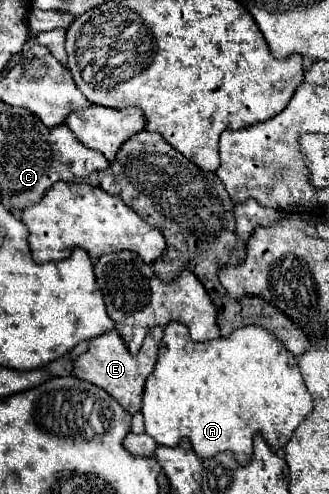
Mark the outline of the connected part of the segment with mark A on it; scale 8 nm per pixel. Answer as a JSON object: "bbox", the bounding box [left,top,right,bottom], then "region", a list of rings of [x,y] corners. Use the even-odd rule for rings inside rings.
{"bbox":[143,323,313,465],"region":[[[169,323],[165,327],[165,335],[163,335],[163,341],[161,341],[161,349],[159,349],[159,359],[157,359],[157,365],[155,365],[155,371],[147,377],[147,385],[145,385],[145,393],[143,393],[143,417],[145,417],[145,433],[151,435],[159,445],[167,445],[167,447],[173,447],[173,445],[179,445],[179,441],[183,437],[187,437],[193,445],[193,451],[199,453],[201,459],[209,459],[217,453],[223,453],[223,451],[231,451],[237,459],[239,465],[245,465],[251,461],[251,443],[253,443],[253,437],[259,433],[267,445],[271,447],[271,451],[279,451],[285,447],[285,443],[291,439],[293,431],[297,429],[297,425],[313,411],[313,399],[303,383],[303,377],[299,373],[299,367],[297,367],[297,359],[293,355],[287,353],[287,349],[281,345],[281,341],[277,341],[277,337],[273,337],[273,333],[267,333],[265,329],[259,329],[257,325],[249,325],[249,327],[243,327],[243,329],[237,329],[229,339],[213,339],[213,341],[205,341],[205,343],[195,343],[191,341],[189,337],[189,329],[183,325],[183,323]]]}

